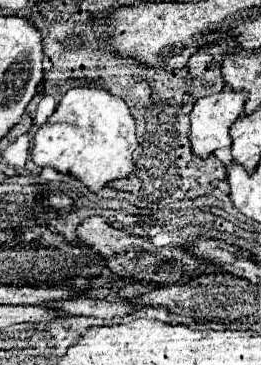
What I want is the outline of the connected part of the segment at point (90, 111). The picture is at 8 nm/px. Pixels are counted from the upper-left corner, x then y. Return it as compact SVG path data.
M82 85L82 87L72 87L62 101L58 103L56 111L48 117L48 121L34 133L34 147L32 147L32 161L40 167L54 167L60 173L70 173L76 179L80 179L90 191L102 189L108 181L126 177L134 169L132 153L138 147L136 141L136 123L134 117L118 95L112 95L104 87L92 87L92 85Z

